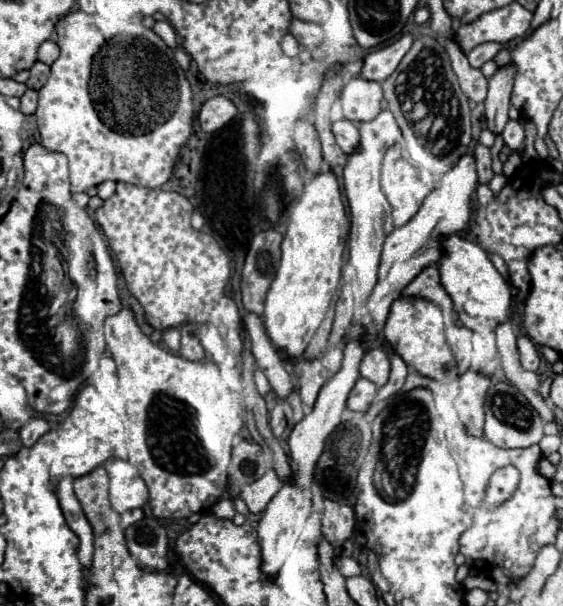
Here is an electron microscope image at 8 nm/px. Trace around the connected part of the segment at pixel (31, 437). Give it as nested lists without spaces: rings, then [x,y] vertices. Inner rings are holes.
[[[32,417],[32,419],[30,419],[28,423],[24,423],[22,429],[20,429],[20,441],[22,441],[22,445],[24,445],[24,447],[32,447],[48,429],[50,429],[50,427],[48,427],[48,423],[46,423],[44,419]]]

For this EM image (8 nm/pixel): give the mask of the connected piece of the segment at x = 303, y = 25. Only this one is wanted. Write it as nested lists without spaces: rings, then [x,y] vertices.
[[[292,19],[288,33],[294,35],[296,41],[298,41],[300,45],[304,45],[304,47],[316,45],[316,43],[322,39],[322,27],[316,25],[316,23],[302,21],[302,19]]]

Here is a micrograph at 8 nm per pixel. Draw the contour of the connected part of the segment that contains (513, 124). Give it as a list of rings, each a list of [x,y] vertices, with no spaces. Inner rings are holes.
[[[508,121],[502,137],[504,137],[504,145],[514,153],[520,151],[524,145],[524,129],[518,121]]]

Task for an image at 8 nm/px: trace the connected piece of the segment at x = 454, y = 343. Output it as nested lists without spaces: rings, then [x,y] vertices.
[[[448,325],[446,329],[446,339],[454,351],[454,357],[458,361],[458,375],[466,373],[470,369],[470,359],[472,359],[472,345],[470,345],[472,333],[464,327],[458,325]]]

